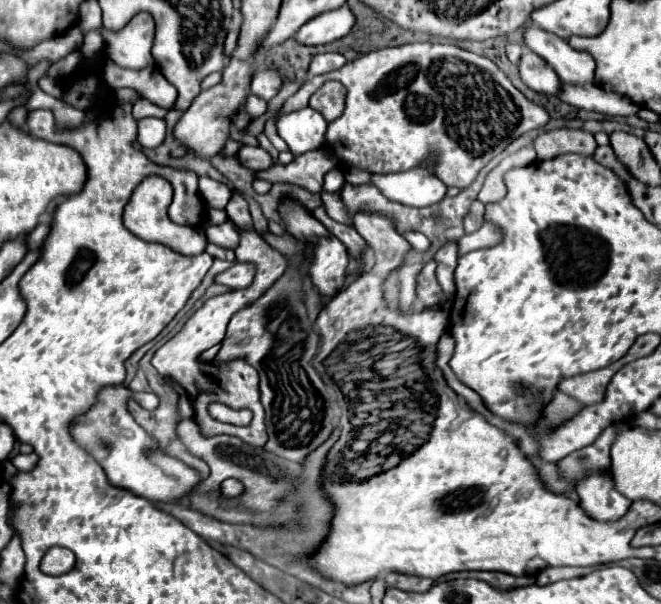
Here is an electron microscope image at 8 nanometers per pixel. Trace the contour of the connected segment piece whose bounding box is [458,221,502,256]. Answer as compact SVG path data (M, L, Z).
M484 221L480 229L463 236L458 241L459 256L477 249L489 248L492 244L496 244L498 240L502 240L500 230L493 224L490 224L490 222Z

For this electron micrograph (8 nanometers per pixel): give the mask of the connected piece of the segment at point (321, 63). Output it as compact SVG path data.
M326 52L326 54L316 54L312 58L312 64L310 64L310 76L318 76L318 74L326 74L326 72L332 72L332 70L338 70L346 64L346 58L338 52Z

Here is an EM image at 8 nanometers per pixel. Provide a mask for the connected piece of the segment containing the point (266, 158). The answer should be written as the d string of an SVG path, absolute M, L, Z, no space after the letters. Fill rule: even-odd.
M242 146L238 150L240 162L250 168L250 170L270 170L274 166L272 156L264 148L254 148L254 146Z

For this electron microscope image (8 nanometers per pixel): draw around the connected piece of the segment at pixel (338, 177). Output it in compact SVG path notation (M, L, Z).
M334 168L326 173L323 182L324 192L338 192L344 186L344 174L339 168Z

